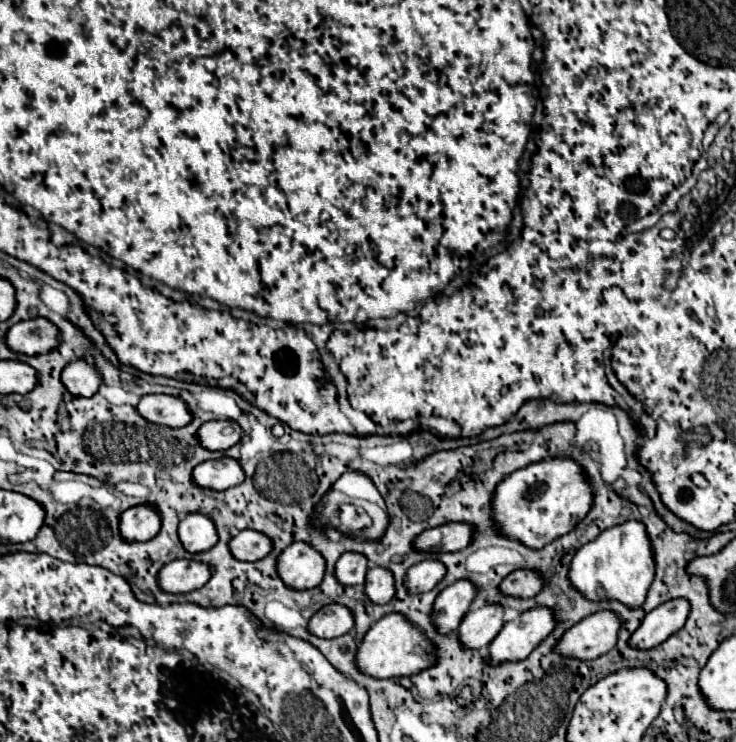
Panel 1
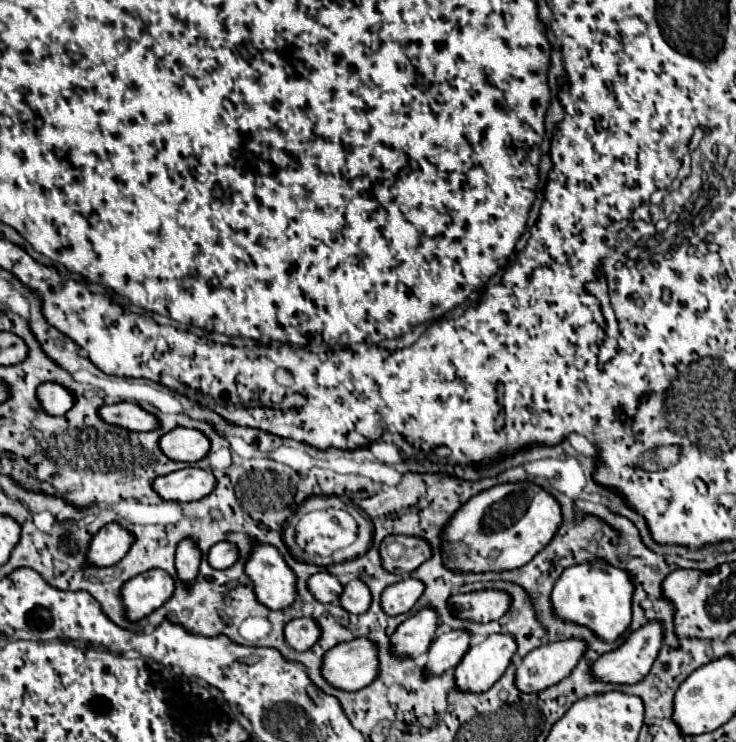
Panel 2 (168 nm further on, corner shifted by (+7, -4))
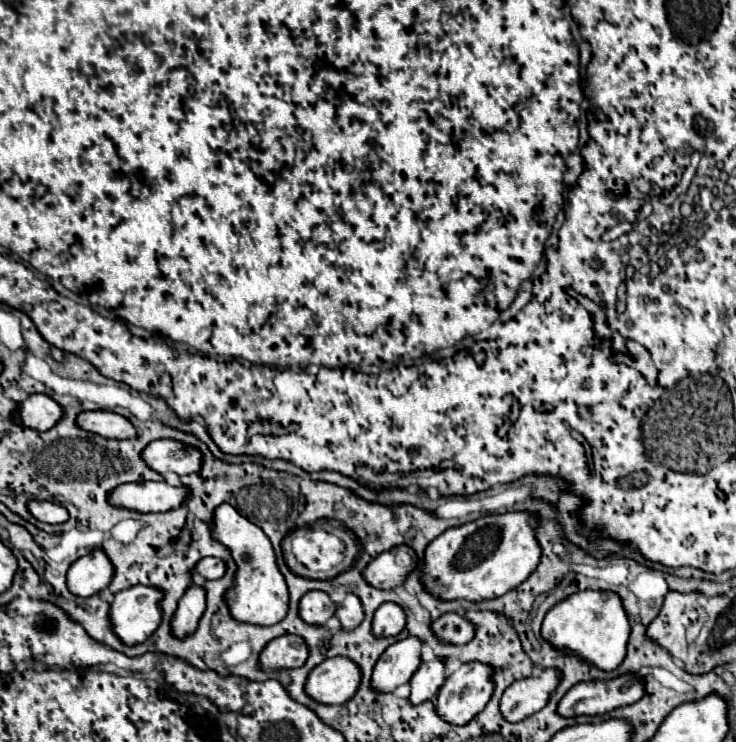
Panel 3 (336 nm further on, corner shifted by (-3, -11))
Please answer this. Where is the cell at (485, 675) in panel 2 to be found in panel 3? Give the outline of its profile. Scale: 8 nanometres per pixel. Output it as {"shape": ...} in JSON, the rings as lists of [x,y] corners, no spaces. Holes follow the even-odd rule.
{"shape":[[[464,663],[460,665],[460,669],[456,669],[452,675],[446,677],[444,685],[440,687],[436,699],[434,699],[434,711],[438,713],[438,717],[446,723],[452,725],[466,725],[472,721],[472,717],[476,717],[486,703],[490,701],[494,685],[490,683],[490,667],[486,667],[484,663]]]}

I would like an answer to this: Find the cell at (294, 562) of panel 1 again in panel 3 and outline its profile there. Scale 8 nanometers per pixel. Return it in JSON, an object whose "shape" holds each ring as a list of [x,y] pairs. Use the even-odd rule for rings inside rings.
{"shape":[[[222,503],[214,509],[212,515],[212,539],[226,545],[236,563],[234,585],[226,591],[224,601],[230,611],[230,617],[240,623],[252,625],[274,625],[284,619],[288,611],[288,591],[282,573],[276,567],[274,551],[266,533],[242,517],[232,505]]]}

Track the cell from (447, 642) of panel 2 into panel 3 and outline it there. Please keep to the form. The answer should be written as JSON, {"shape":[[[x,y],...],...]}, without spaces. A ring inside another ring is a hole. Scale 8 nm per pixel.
{"shape":[[[432,659],[428,663],[422,663],[410,679],[408,701],[412,705],[420,705],[424,701],[434,699],[434,695],[438,693],[438,687],[442,687],[446,679],[444,669],[446,669],[446,663],[442,663],[442,659]]]}

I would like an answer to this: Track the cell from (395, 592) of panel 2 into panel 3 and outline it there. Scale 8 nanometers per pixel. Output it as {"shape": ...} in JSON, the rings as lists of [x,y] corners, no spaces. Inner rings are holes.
{"shape":[[[394,603],[380,605],[372,617],[374,637],[396,637],[404,625],[406,615],[402,615],[402,607],[394,607]]]}

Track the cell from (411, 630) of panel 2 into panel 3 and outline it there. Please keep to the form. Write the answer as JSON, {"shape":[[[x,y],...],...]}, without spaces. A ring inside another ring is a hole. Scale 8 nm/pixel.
{"shape":[[[404,639],[390,645],[374,665],[370,687],[378,693],[390,693],[406,683],[420,665],[420,641]]]}

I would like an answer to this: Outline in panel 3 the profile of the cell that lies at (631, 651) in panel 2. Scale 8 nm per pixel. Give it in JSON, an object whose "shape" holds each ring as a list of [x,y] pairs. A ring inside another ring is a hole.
{"shape":[[[624,675],[610,681],[578,683],[558,703],[556,713],[562,717],[580,715],[604,715],[612,709],[636,703],[644,695],[644,685],[632,675]]]}

